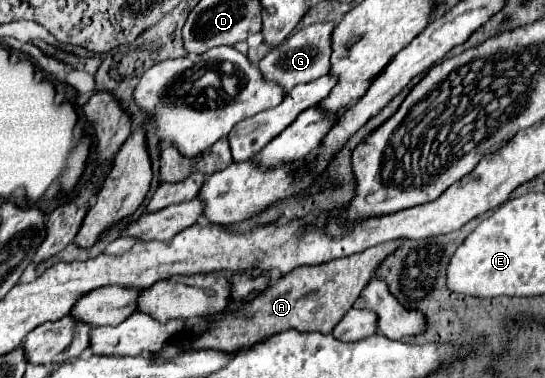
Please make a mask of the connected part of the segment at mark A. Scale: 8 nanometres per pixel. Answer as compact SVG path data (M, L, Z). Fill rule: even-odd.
M391 240L379 246L373 246L365 252L339 258L327 264L319 266L301 266L279 280L271 282L271 286L255 296L251 302L243 304L237 314L227 314L219 322L215 322L209 332L197 338L193 342L195 350L203 348L215 348L215 350L225 350L233 352L239 346L251 346L267 336L273 336L277 332L295 328L295 330L317 330L323 334L329 334L333 326L351 310L353 302L359 298L361 290L369 284L369 280L377 274L377 266L395 250L403 244L405 240Z

